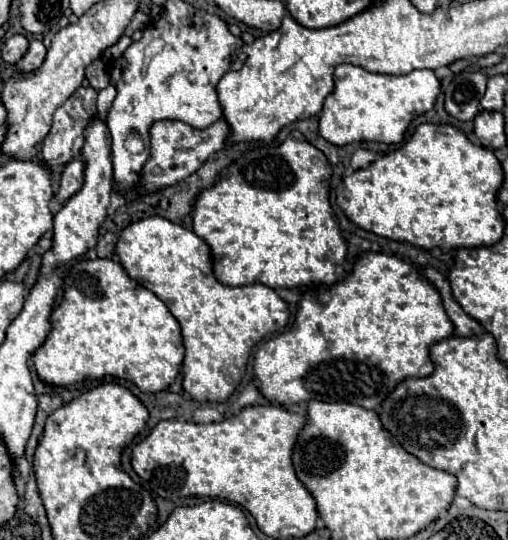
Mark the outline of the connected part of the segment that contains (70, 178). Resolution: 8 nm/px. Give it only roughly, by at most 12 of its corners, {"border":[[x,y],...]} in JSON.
{"border":[[83,161],[65,165],[57,201],[63,205],[83,185]]}

